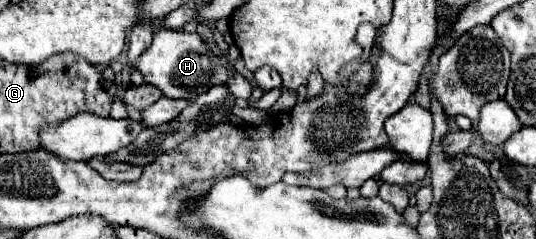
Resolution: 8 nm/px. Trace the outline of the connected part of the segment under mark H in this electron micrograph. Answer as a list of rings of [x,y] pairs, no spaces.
[[[157,30],[153,44],[135,60],[135,68],[143,74],[145,82],[159,88],[167,98],[195,100],[199,94],[207,92],[213,84],[227,84],[227,66],[203,44],[195,32],[179,30]]]

